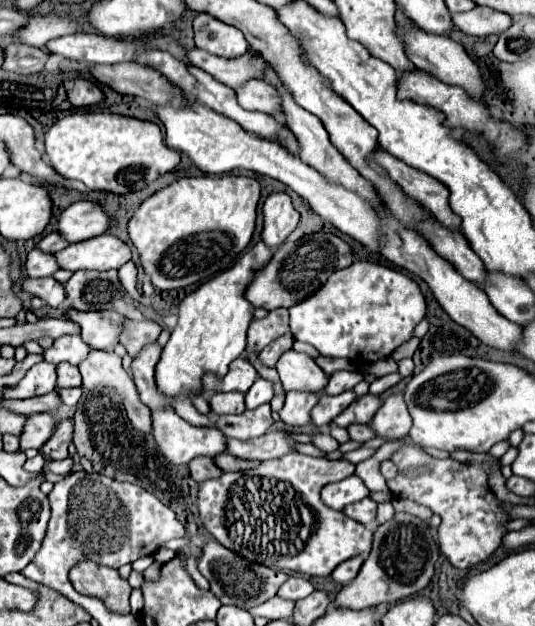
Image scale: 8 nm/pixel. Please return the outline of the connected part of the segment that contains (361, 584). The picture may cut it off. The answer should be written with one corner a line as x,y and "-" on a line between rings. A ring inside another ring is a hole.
394,513
390,521
378,525
374,531
372,551
356,579
338,593
336,607
364,609
380,603
396,603
422,591
434,575
438,555
436,531
430,527
430,521
418,519
410,513

